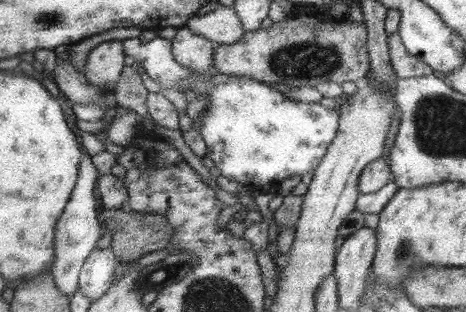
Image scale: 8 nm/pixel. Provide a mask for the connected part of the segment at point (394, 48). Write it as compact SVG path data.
M397 32L386 35L386 45L390 65L392 66L396 79L433 75L434 71L429 69L426 63L422 63L422 61L416 59L416 57L406 51Z

